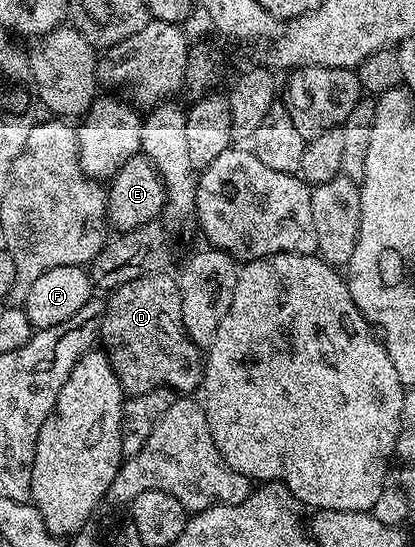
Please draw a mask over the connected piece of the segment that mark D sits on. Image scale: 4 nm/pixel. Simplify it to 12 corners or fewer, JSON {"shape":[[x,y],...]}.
{"shape":[[135,277],[104,300],[99,335],[126,396],[193,393],[203,351],[181,285]]}

